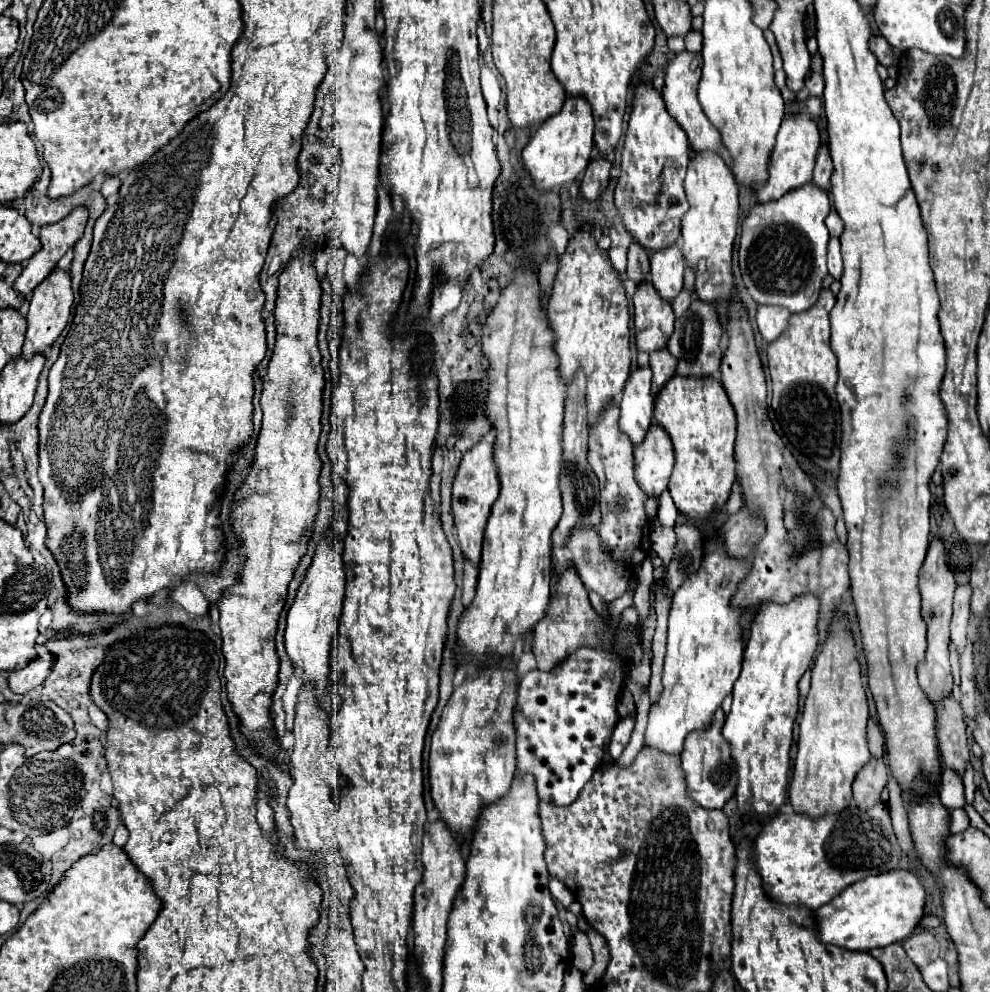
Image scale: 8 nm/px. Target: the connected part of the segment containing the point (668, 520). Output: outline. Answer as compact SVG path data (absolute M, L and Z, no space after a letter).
M666 490L666 492L660 496L658 522L660 522L662 526L666 526L666 528L674 528L676 520L678 520L678 510L676 510L676 506L674 506L674 502L672 502L672 498L670 498L670 494L668 494L668 490Z

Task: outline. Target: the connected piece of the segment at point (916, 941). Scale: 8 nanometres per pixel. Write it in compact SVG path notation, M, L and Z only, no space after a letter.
M918 932L918 934L912 934L908 936L904 942L902 942L908 958L918 966L918 968L924 968L924 964L930 964L934 962L936 958L940 958L940 948L938 948L938 942L936 938L930 934L930 932Z

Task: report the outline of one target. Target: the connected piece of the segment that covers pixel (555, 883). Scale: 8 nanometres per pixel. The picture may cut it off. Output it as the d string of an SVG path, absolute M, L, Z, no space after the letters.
M550 876L550 884L548 884L548 888L550 888L550 894L562 904L562 906L570 906L572 902L574 902L574 894L556 878L556 876Z

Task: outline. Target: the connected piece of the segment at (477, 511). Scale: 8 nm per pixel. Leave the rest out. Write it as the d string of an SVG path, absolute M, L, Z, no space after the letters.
M482 440L474 448L470 448L466 456L462 458L454 478L454 490L452 490L452 510L454 510L454 524L456 524L460 548L464 556L468 556L476 564L480 562L484 528L486 528L492 504L498 498L498 490L500 490L500 480L498 480L498 470L494 464L494 442Z

